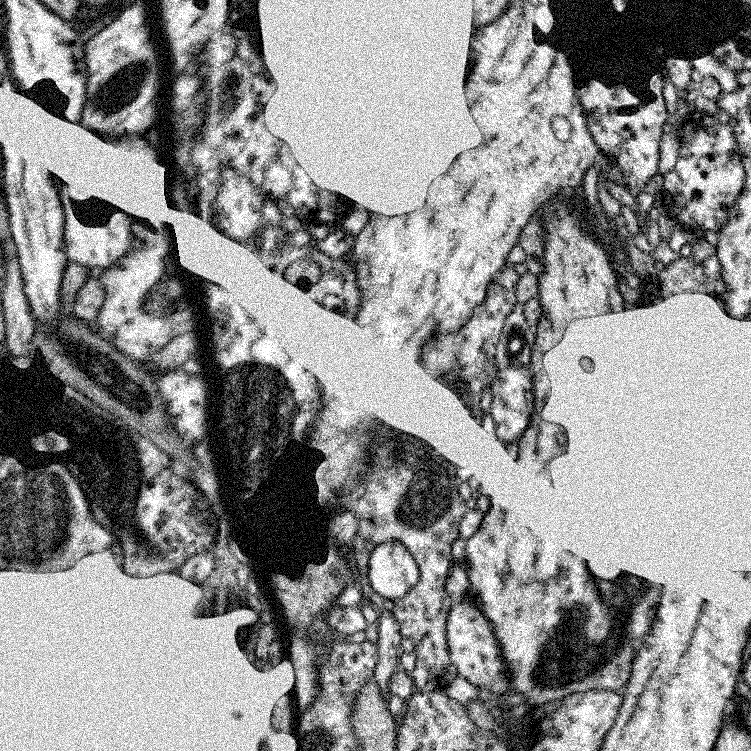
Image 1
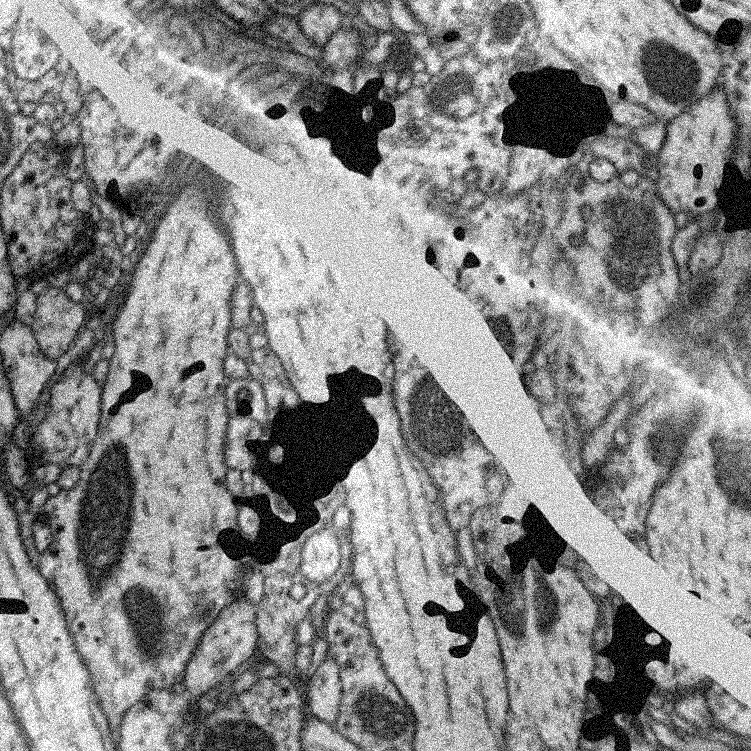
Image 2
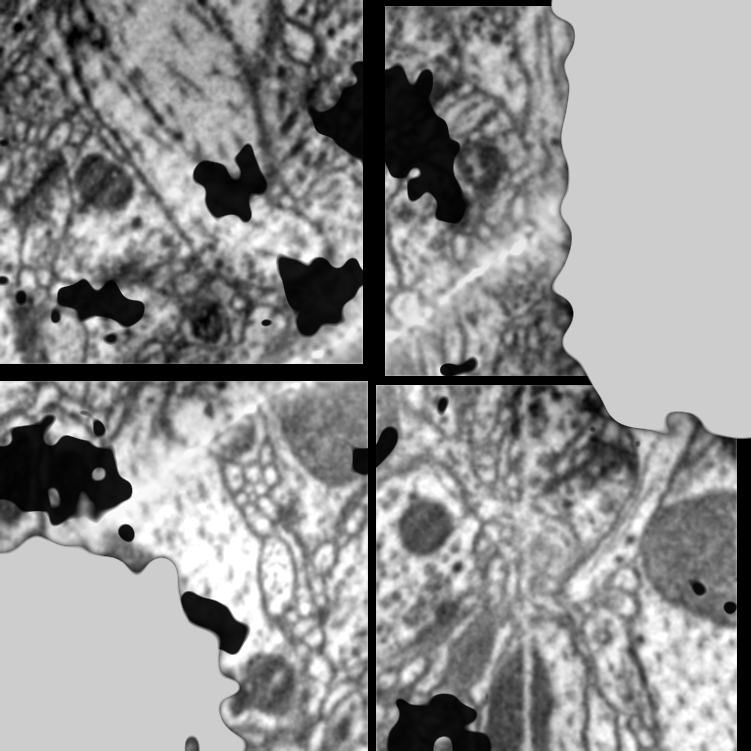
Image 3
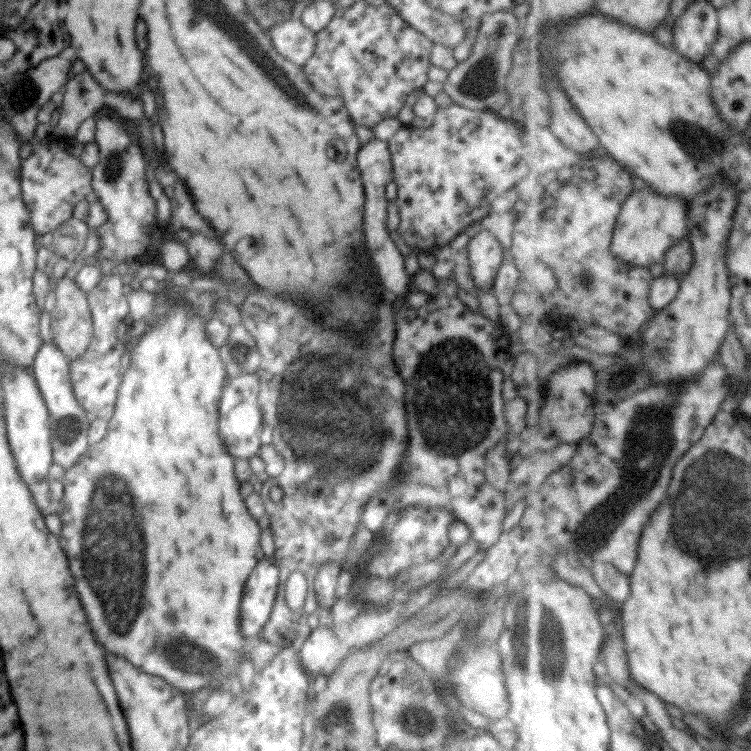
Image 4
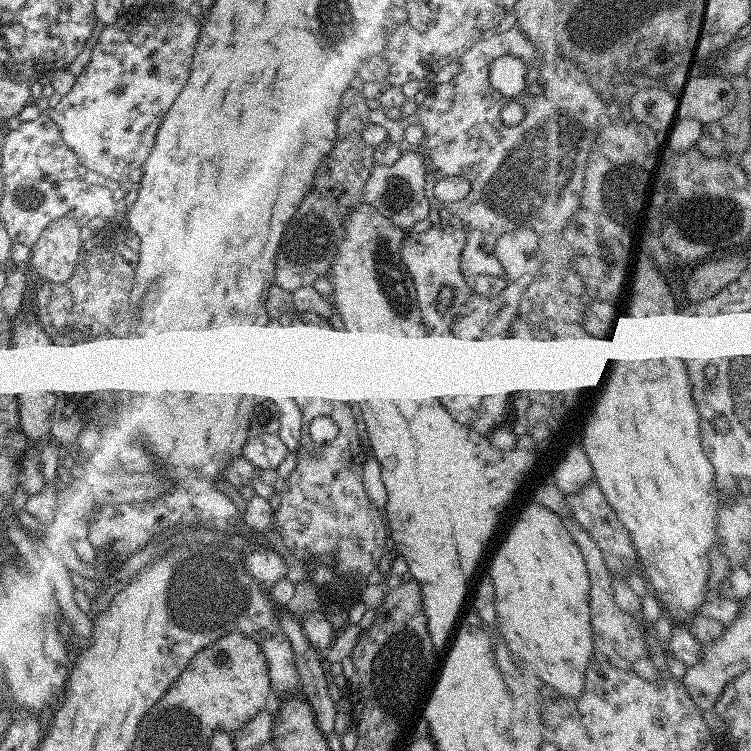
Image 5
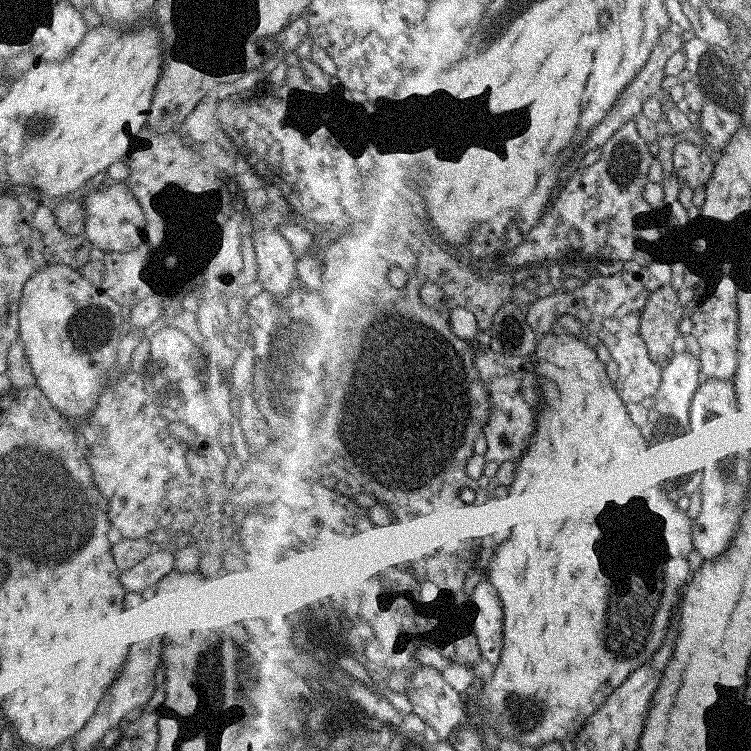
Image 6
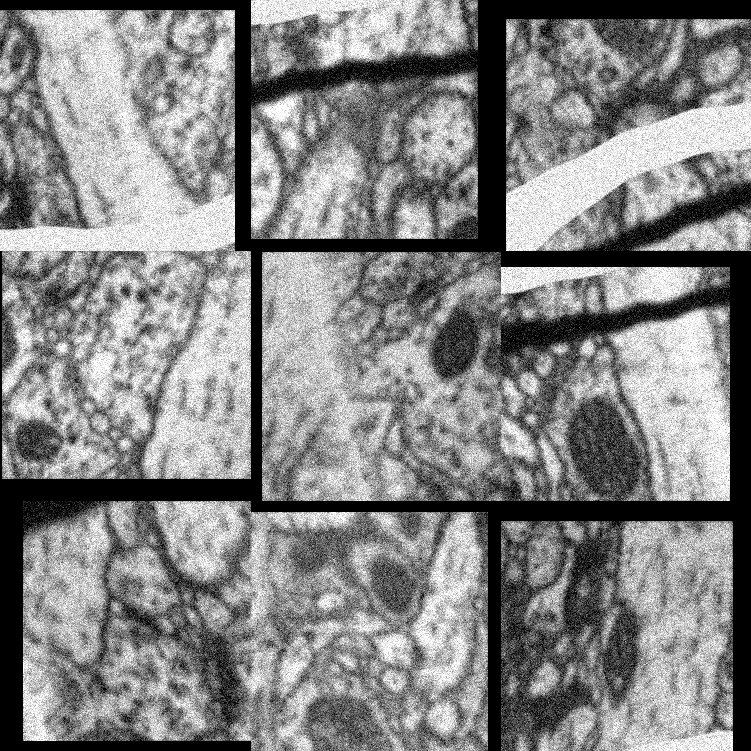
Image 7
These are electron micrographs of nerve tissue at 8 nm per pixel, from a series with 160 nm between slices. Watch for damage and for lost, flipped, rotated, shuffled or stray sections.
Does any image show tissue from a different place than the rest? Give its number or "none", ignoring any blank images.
none

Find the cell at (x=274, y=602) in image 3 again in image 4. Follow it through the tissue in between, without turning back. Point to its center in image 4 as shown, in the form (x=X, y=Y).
(x=261, y=587)

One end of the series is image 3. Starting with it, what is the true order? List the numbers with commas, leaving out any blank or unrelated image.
3, 6, 4, 1, 2, 7, 5

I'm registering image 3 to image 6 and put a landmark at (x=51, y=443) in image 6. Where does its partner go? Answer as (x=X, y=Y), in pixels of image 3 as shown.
(x=689, y=471)

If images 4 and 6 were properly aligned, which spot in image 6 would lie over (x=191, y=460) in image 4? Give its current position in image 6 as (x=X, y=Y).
(x=553, y=459)

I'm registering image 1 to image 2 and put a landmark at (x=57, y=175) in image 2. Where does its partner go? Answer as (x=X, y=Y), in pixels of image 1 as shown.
(x=692, y=138)

